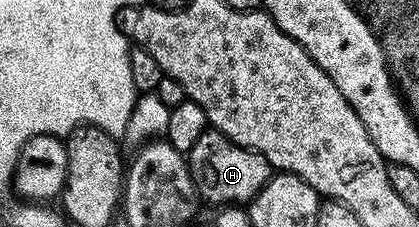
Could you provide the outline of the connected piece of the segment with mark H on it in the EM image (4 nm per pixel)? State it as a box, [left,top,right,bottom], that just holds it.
[187,128,271,208]

